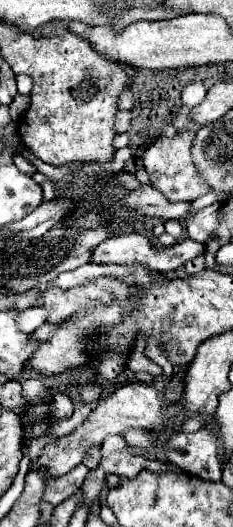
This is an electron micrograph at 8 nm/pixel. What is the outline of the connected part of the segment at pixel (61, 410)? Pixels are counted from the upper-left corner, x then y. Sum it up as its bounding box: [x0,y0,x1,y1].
[50,394,74,419]

